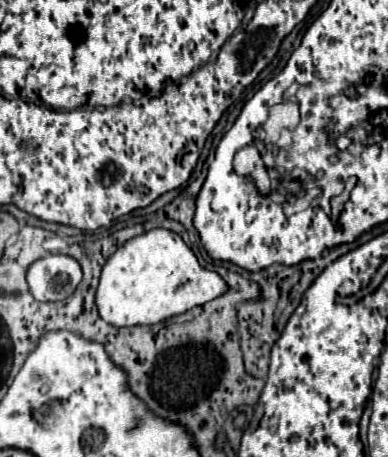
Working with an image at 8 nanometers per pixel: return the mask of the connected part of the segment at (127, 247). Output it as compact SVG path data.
M152 229L128 239L106 259L96 289L96 307L100 317L114 327L154 325L212 301L226 289L224 279L218 273L204 269L178 233Z

